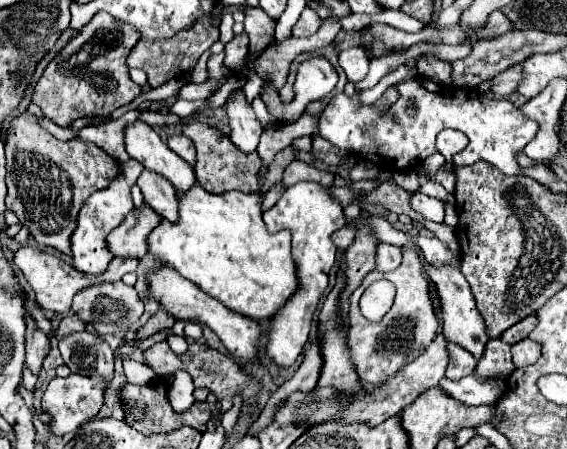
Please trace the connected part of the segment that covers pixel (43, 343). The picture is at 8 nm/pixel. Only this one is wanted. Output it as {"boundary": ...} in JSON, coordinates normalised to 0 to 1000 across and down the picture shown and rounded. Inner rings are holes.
{"boundary":[[[46,704],[46,815],[60,837],[71,837],[71,824],[85,784],[88,784],[85,748],[63,731],[53,704]]]}

